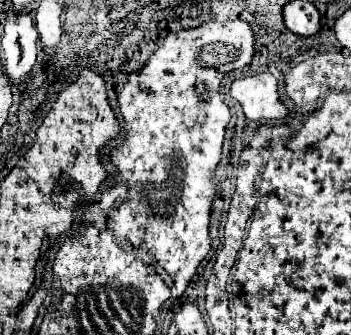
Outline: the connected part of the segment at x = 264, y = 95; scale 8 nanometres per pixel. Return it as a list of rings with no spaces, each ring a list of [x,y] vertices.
[[[272,73],[236,79],[230,87],[230,95],[242,105],[246,119],[259,125],[262,121],[278,121],[288,115],[288,109],[278,97],[278,85],[272,83]]]

